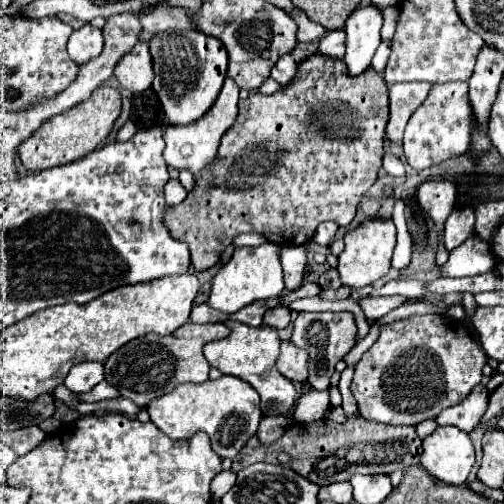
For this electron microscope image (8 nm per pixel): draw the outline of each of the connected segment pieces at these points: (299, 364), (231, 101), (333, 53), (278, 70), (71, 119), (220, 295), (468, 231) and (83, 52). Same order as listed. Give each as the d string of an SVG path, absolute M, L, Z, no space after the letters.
M290 339L282 341L276 367L290 381L302 383L308 377L308 353L304 349L298 349Z
M226 79L218 99L214 101L210 111L206 111L206 115L202 119L198 119L196 123L190 123L190 125L166 123L166 127L164 127L164 143L166 143L164 161L176 169L188 167L192 171L192 175L200 175L200 169L204 169L210 161L214 161L222 135L234 125L236 115L238 115L236 105L238 105L238 87L232 79Z
M342 29L328 31L328 33L324 35L324 39L320 39L318 53L324 55L324 57L342 59L342 57L344 57L344 43L346 43L346 35L344 35Z
M284 55L278 63L276 63L276 67L272 69L272 79L276 79L278 83L282 83L282 85L288 85L292 79L294 79L294 75L296 75L296 69L298 69L298 65L296 65L296 61L292 59L292 55Z
M98 87L84 103L78 103L70 111L64 111L52 119L48 119L28 141L24 141L18 149L20 161L28 171L42 171L56 165L72 163L86 153L94 151L112 131L114 121L118 119L122 109L120 93L112 87Z
M264 243L260 247L238 247L232 259L212 279L208 305L226 315L232 315L258 299L276 297L282 291L284 291L284 279L280 265L280 247L276 247L274 243Z
M470 207L454 209L446 219L446 235L444 235L446 249L448 251L456 249L472 235L474 235L474 211Z
M84 25L82 29L76 29L68 41L68 55L78 65L84 65L90 59L98 57L100 51L102 51L102 31L92 25Z

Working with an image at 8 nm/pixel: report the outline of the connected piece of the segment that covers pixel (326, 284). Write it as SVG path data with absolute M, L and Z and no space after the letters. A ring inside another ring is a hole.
M330 269L319 277L318 283L324 289L332 288L338 289L342 283L336 269Z

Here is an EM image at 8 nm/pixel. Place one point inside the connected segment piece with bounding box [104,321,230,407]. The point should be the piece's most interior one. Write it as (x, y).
(147, 367)

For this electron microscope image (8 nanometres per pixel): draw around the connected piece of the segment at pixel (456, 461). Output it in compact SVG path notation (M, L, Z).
M436 427L424 441L420 465L448 485L464 485L474 465L474 447L458 427Z

